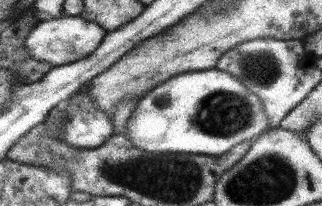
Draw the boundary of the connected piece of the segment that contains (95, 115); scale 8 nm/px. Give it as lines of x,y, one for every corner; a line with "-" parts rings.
76,92
62,106
67,109
64,121
65,133
61,139
65,144
77,149
95,149
113,135
113,124
110,123
110,117
97,109
97,105
89,99
89,95

